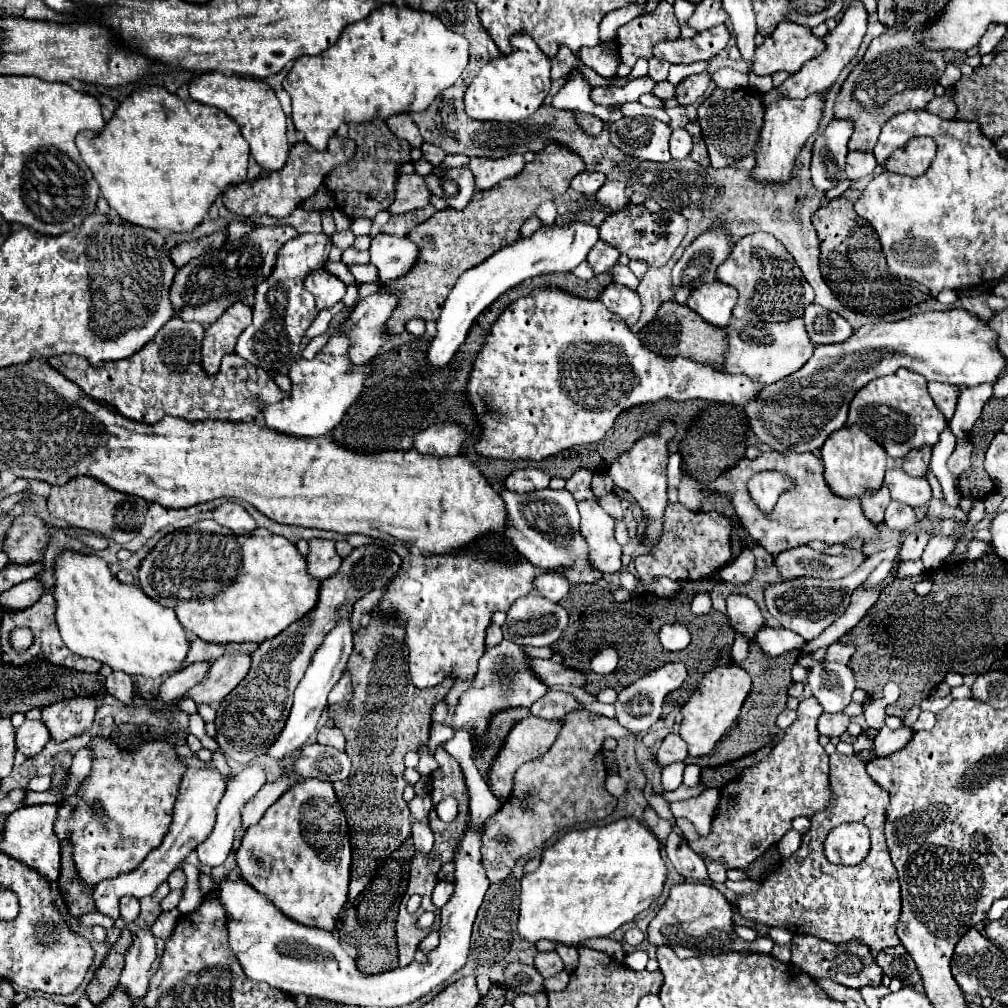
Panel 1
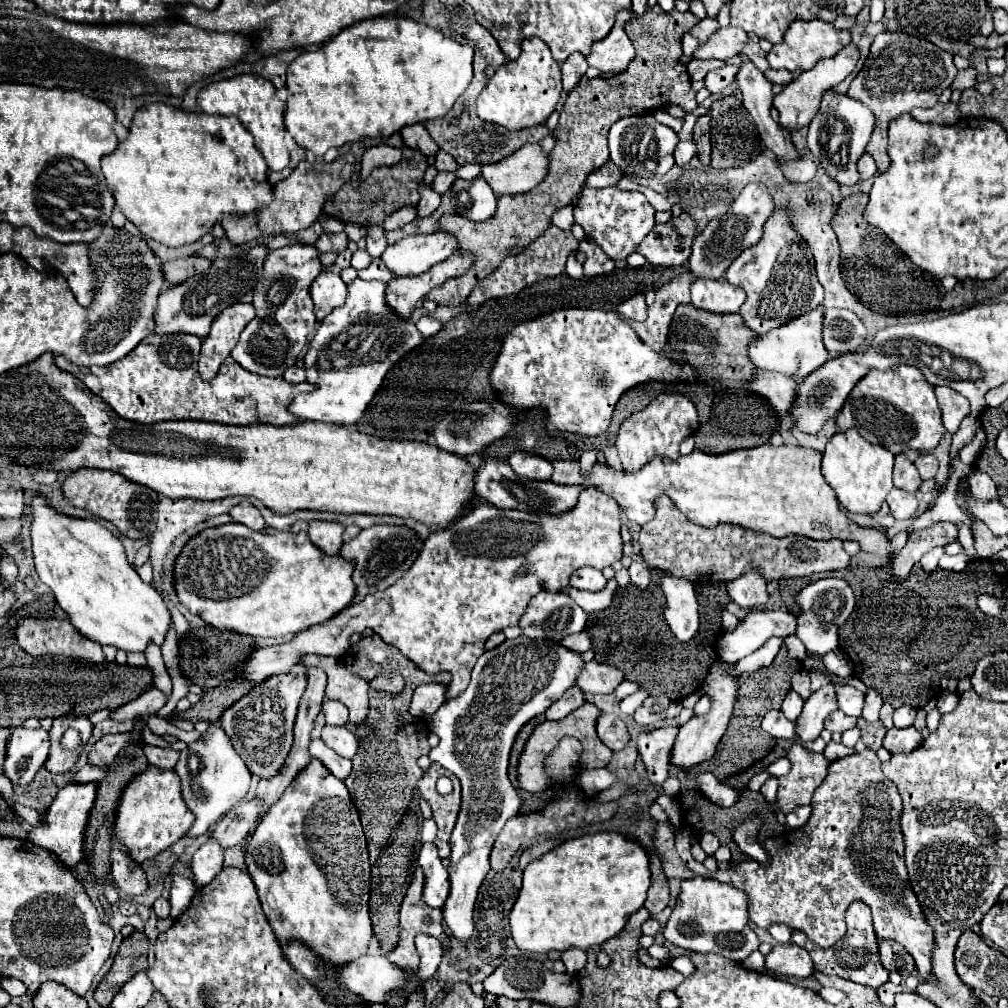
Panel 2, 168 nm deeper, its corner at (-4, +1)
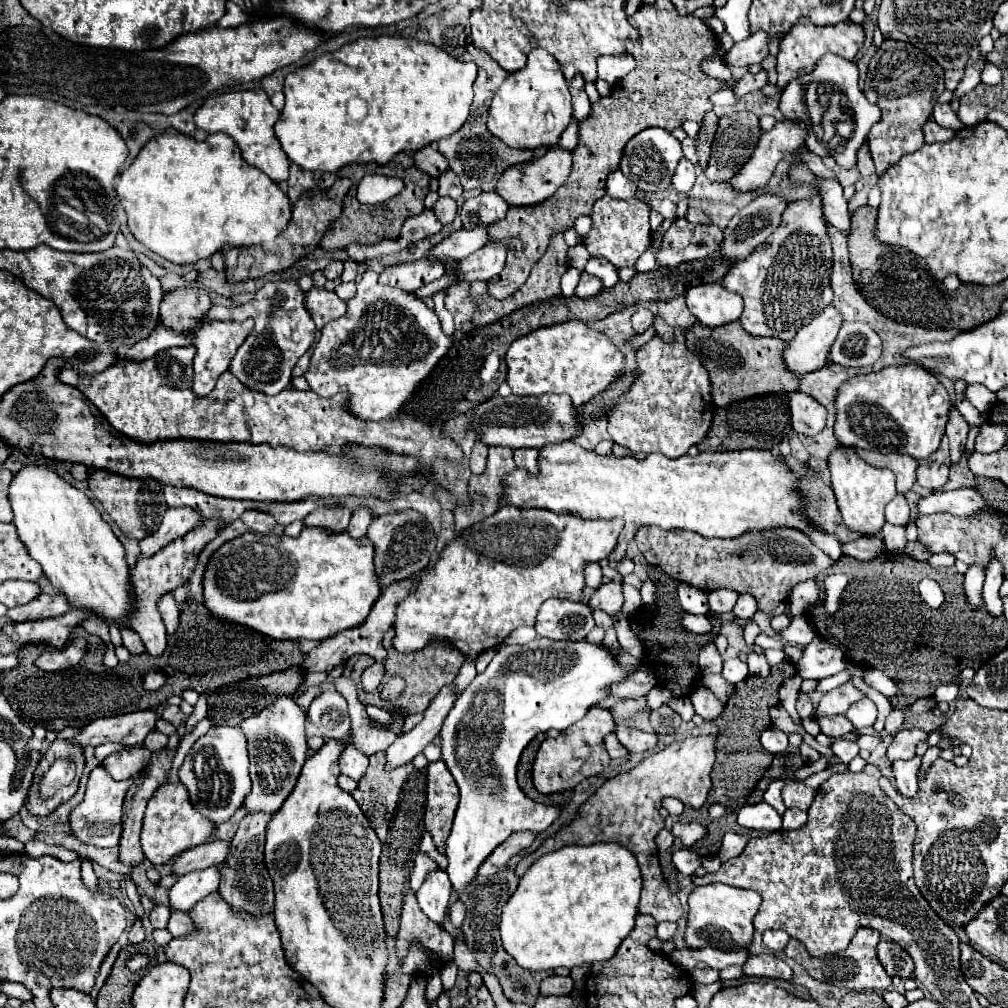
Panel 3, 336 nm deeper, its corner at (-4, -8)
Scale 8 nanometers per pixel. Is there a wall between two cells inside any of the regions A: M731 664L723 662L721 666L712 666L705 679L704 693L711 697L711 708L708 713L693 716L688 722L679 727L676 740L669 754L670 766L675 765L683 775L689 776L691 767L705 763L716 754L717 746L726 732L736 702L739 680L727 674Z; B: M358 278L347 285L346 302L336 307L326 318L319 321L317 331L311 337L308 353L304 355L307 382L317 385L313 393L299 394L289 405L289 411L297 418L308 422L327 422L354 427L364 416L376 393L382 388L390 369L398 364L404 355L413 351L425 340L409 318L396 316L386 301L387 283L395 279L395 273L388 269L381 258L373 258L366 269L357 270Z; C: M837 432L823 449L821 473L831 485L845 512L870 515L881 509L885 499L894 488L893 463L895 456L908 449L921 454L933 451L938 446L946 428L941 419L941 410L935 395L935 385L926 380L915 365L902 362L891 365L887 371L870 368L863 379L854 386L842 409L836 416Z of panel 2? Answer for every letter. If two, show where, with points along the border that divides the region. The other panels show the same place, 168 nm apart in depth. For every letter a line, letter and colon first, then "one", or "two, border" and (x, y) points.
A: one
B: two, border (358, 278), (365, 280), (378, 279), (386, 283)
C: two, border (837, 432), (854, 428), (868, 441), (883, 446), (894, 456)

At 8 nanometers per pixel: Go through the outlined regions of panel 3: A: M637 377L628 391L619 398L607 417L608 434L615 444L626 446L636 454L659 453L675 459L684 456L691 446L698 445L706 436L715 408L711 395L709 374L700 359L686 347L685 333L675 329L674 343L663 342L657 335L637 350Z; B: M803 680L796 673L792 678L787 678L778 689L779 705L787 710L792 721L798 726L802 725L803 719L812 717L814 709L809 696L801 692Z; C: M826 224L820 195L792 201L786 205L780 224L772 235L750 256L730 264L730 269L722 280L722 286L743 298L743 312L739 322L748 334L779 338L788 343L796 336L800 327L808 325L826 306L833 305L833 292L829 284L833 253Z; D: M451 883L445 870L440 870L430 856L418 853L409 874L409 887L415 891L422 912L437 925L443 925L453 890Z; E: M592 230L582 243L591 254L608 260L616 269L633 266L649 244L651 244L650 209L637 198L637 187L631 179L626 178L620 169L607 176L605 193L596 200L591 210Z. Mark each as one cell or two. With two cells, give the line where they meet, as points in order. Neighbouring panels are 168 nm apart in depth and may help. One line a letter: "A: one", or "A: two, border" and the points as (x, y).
A: one
B: two, border (800, 691), (797, 694), (794, 707), (802, 719)
C: one
D: two, border (438, 869), (436, 868), (431, 871), (415, 891)
E: two, border (604, 193), (621, 199), (636, 197)

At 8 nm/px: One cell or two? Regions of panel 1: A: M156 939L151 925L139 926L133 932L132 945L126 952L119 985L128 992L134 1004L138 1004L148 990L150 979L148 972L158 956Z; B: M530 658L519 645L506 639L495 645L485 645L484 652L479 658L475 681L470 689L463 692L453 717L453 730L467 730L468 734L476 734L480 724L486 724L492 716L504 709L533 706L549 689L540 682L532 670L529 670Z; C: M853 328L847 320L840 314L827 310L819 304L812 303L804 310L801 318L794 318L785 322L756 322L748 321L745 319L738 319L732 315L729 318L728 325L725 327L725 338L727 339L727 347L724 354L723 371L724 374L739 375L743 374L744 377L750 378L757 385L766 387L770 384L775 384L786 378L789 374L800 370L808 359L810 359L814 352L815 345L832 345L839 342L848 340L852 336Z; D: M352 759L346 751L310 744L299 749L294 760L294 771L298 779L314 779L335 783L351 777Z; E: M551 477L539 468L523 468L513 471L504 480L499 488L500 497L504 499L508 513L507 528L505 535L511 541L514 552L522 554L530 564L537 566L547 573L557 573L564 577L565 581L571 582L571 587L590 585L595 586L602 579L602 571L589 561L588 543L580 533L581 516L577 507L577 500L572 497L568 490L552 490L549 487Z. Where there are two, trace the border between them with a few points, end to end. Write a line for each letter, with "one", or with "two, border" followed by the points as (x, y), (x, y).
A: one
B: one
C: two, border (801, 317), (805, 332), (814, 345)
D: one
E: two, border (501, 486), (509, 491), (518, 493), (527, 493), (549, 487)

